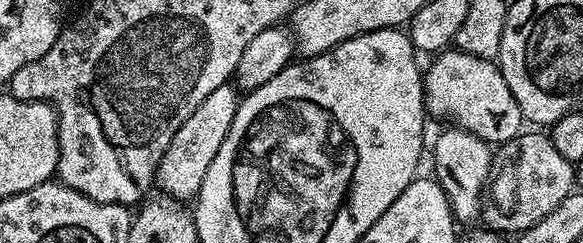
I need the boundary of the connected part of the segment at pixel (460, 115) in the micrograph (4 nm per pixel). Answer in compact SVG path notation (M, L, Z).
M445 49L435 56L436 59L429 67L423 72L422 78L424 80L424 105L429 116L437 115L440 119L452 119L448 121L456 122L459 126L465 130L472 132L472 134L479 136L480 139L484 140L490 145L499 145L501 143L509 143L515 135L521 134L522 126L525 122L524 114L520 112L520 106L518 101L514 101L514 93L510 93L510 85L506 85L506 77L502 77L499 66L493 60L483 59L477 55L471 55L466 51L459 49Z

